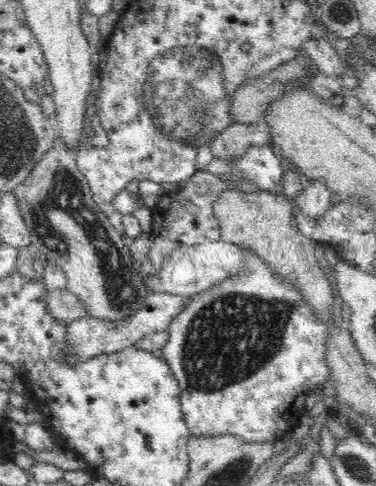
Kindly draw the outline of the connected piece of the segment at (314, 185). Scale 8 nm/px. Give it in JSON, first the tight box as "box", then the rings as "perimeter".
{"box":[292,180,331,220],"perimeter":[[[314,180],[304,184],[303,189],[297,192],[293,198],[292,203],[295,211],[303,212],[306,216],[309,216],[312,220],[321,220],[323,214],[330,208],[331,191],[329,187],[321,180]]]}

